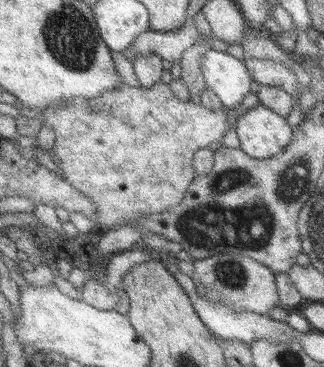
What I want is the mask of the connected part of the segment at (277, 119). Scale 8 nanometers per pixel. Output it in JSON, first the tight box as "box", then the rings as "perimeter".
{"box":[235,104,295,159],"perimeter":[[[262,104],[242,110],[235,127],[240,148],[255,159],[279,155],[295,137],[295,128],[288,119]]]}

